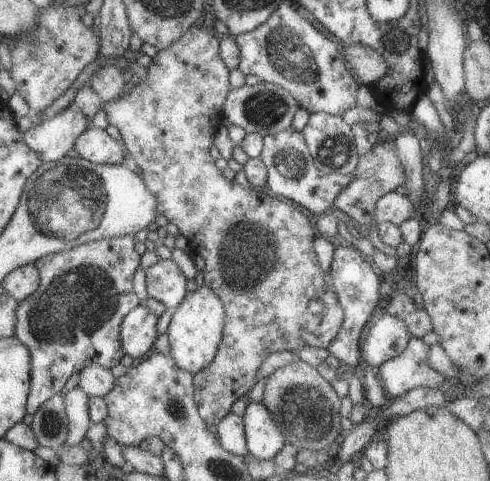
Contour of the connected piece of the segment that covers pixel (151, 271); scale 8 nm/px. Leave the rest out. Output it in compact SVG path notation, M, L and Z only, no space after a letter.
M159 259L159 262L148 266L144 271L144 283L148 297L157 300L157 302L161 302L167 309L174 309L188 292L185 290L187 279L183 276L179 266L177 266L171 259Z

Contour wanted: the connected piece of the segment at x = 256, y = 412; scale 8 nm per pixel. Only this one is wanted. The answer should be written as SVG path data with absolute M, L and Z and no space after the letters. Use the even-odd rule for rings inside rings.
M247 401L242 421L249 456L257 460L272 459L283 448L281 428L261 402Z

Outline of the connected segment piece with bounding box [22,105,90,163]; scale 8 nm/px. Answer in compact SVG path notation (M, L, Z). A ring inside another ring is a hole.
M70 105L38 125L31 124L22 137L25 144L39 154L42 163L55 162L73 149L75 138L89 126L79 107Z

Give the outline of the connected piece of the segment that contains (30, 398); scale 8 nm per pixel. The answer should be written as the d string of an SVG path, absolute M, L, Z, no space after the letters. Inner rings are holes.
M133 236L103 238L88 242L65 252L47 254L33 262L39 273L39 286L33 294L15 307L13 337L18 338L30 354L30 383L25 410L33 414L48 398L59 393L71 374L86 366L99 365L110 369L119 364L124 352L119 342L119 326L122 318L140 301L131 286L133 272L140 266L140 256L133 249Z

